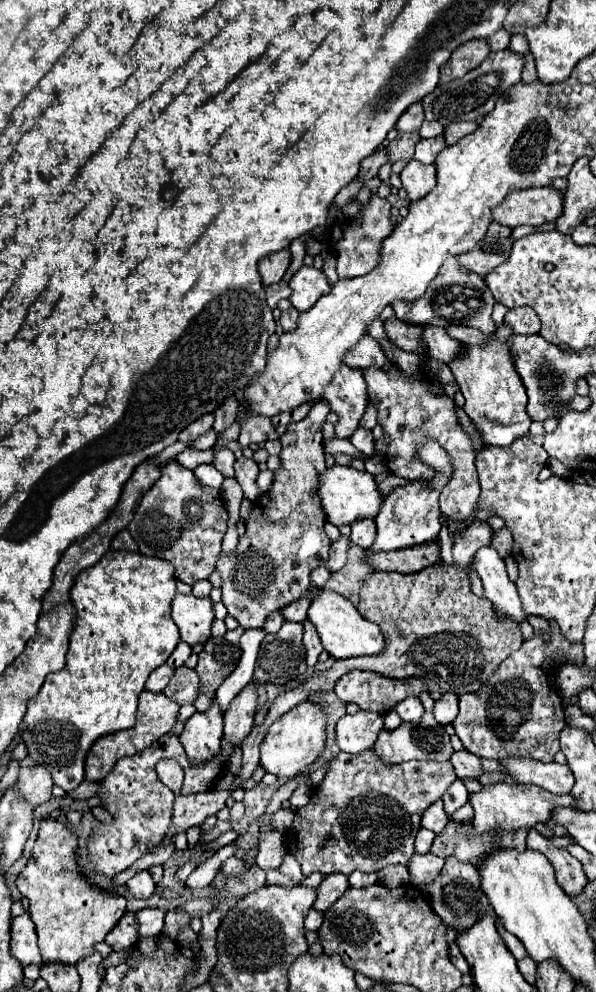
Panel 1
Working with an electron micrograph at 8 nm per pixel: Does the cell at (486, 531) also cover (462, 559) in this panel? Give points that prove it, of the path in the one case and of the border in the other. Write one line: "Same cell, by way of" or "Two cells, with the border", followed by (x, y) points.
Same cell, by way of (472, 541)

